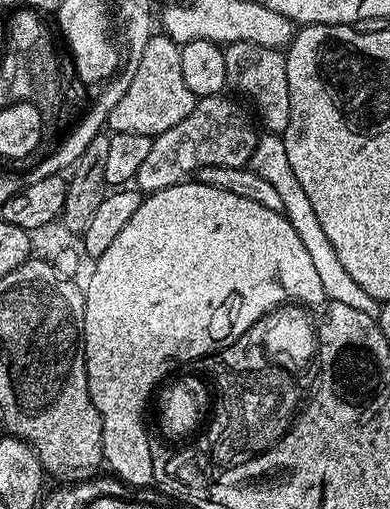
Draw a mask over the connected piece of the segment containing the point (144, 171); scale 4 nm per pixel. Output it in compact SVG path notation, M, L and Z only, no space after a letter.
M213 94L211 98L197 99L192 112L188 112L176 128L168 128L168 132L154 139L152 148L148 148L148 157L140 163L134 177L139 191L155 194L157 190L187 181L209 166L249 167L260 134L258 130L254 131L255 119L250 119L232 99L226 97Z

